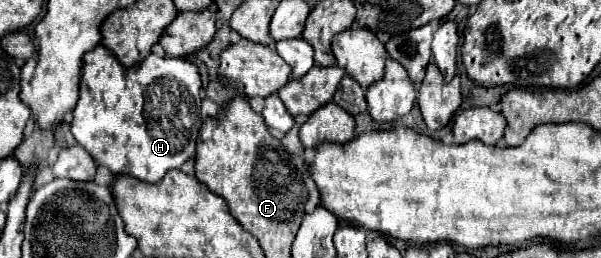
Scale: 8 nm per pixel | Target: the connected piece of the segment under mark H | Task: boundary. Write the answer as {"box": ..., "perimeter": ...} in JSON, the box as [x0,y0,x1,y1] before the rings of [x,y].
{"box":[54,44,202,184],"perimeter":[[[98,44],[84,56],[80,100],[74,108],[74,120],[70,124],[70,132],[80,146],[76,144],[60,152],[54,164],[54,176],[86,182],[94,180],[96,164],[102,164],[114,174],[134,176],[148,184],[160,182],[168,170],[180,168],[188,158],[194,156],[198,130],[202,126],[200,102],[200,74],[192,62],[184,58],[160,58],[156,54],[150,54],[146,60],[142,60],[142,64],[126,68],[116,60],[112,52],[108,52],[108,48]]]}

